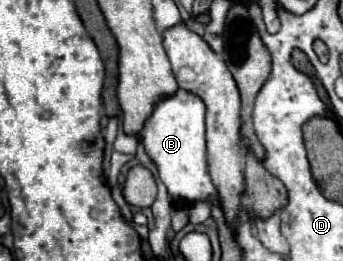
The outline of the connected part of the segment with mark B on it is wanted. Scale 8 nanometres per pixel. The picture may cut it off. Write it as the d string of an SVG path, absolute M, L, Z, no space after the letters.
M179 90L175 96L161 100L141 132L141 142L173 202L207 200L217 192L205 160L205 104L195 94Z

